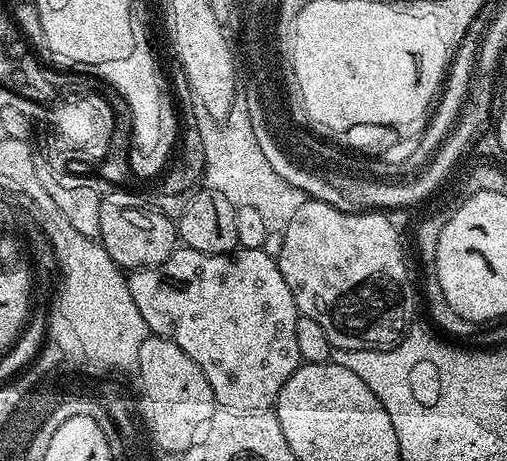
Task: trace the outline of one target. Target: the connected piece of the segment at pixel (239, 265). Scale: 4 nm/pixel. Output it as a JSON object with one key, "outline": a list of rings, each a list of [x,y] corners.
{"outline":[[[178,247],[175,248],[171,257],[164,259],[164,263],[160,263],[156,267],[133,270],[127,276],[126,282],[128,283],[128,291],[132,291],[132,299],[136,302],[136,308],[140,311],[147,330],[153,336],[163,337],[176,343],[176,347],[180,347],[180,351],[184,351],[184,355],[188,355],[188,359],[192,359],[192,363],[196,363],[200,367],[200,371],[204,371],[204,379],[208,379],[215,402],[221,408],[235,409],[236,411],[270,409],[277,402],[284,383],[288,383],[288,379],[298,370],[300,364],[296,347],[296,323],[300,316],[298,305],[294,302],[294,296],[288,283],[284,283],[284,275],[280,275],[277,260],[266,254],[262,248],[239,248],[233,255],[227,255],[225,253],[201,253],[195,249]]]}

